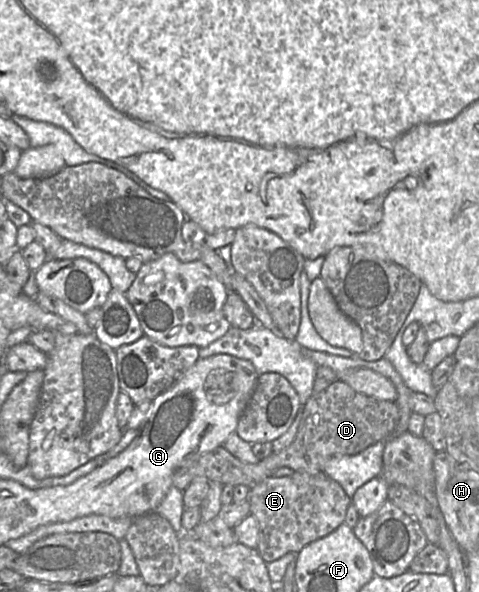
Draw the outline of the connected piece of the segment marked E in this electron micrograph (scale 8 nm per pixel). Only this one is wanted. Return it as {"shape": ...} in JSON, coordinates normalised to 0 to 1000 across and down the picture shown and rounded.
{"shape":[[[614,797],[610,804],[555,807],[522,824],[518,836],[522,868],[539,882],[539,934],[555,951],[564,951],[599,934],[624,932],[639,921],[693,900],[718,883],[733,846],[712,819],[676,797],[660,802]]]}

